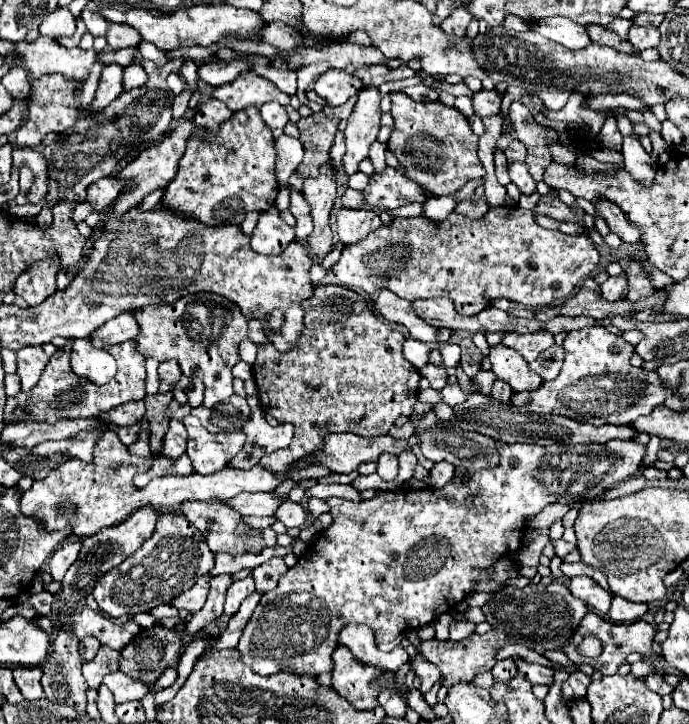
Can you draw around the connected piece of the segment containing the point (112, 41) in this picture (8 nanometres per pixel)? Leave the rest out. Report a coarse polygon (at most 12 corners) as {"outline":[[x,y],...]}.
{"outline":[[113,23],[107,43],[113,51],[139,47],[143,39],[129,25]]}

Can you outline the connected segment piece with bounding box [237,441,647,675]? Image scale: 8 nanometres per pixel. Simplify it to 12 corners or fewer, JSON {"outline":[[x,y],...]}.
{"outline":[[637,441],[507,445],[459,487],[327,499],[237,647],[333,669],[513,569],[525,519],[601,499]]}

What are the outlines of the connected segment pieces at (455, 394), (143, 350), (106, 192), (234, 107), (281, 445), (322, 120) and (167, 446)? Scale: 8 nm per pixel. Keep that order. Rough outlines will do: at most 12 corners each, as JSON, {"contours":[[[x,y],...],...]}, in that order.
{"contours":[[[459,383],[439,391],[441,403],[455,407],[467,399]],[[213,293],[135,311],[137,349],[177,361],[205,405],[233,395],[247,319]],[[99,179],[89,185],[87,201],[93,215],[85,219],[89,227],[99,221],[101,209],[111,205],[125,179]],[[241,71],[211,93],[233,113],[267,101],[289,105],[271,81]],[[257,395],[247,397],[253,415],[243,425],[247,439],[229,463],[251,469],[263,455],[285,449],[293,425],[271,427]],[[301,117],[305,155],[297,173],[307,179],[329,161],[339,119]],[[173,421],[159,455],[177,459],[187,449],[187,433]]]}

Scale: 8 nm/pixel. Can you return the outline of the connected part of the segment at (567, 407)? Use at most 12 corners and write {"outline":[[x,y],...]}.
{"outline":[[605,327],[567,333],[559,377],[511,405],[627,425],[673,391]]}

